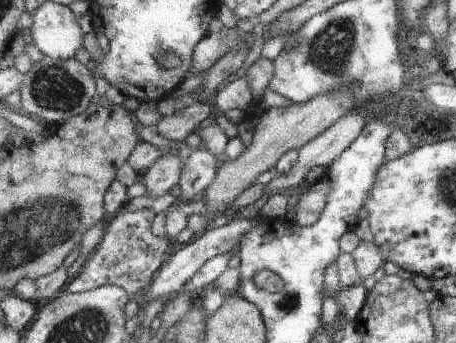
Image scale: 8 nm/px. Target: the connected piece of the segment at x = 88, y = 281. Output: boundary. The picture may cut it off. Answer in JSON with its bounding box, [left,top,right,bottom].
[65,208,185,296]

